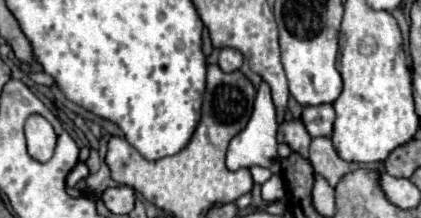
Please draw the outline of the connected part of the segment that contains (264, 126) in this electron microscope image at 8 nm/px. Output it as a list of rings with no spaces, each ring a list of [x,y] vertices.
[[[266,83],[260,85],[258,93],[256,93],[256,103],[254,103],[254,111],[252,117],[246,125],[246,129],[242,133],[238,133],[230,145],[228,145],[228,153],[226,153],[226,167],[236,171],[240,167],[252,167],[252,165],[262,165],[268,167],[272,173],[280,173],[280,159],[278,159],[278,143],[276,143],[276,131],[278,131],[278,121],[276,121],[276,109],[270,97],[270,89]]]

